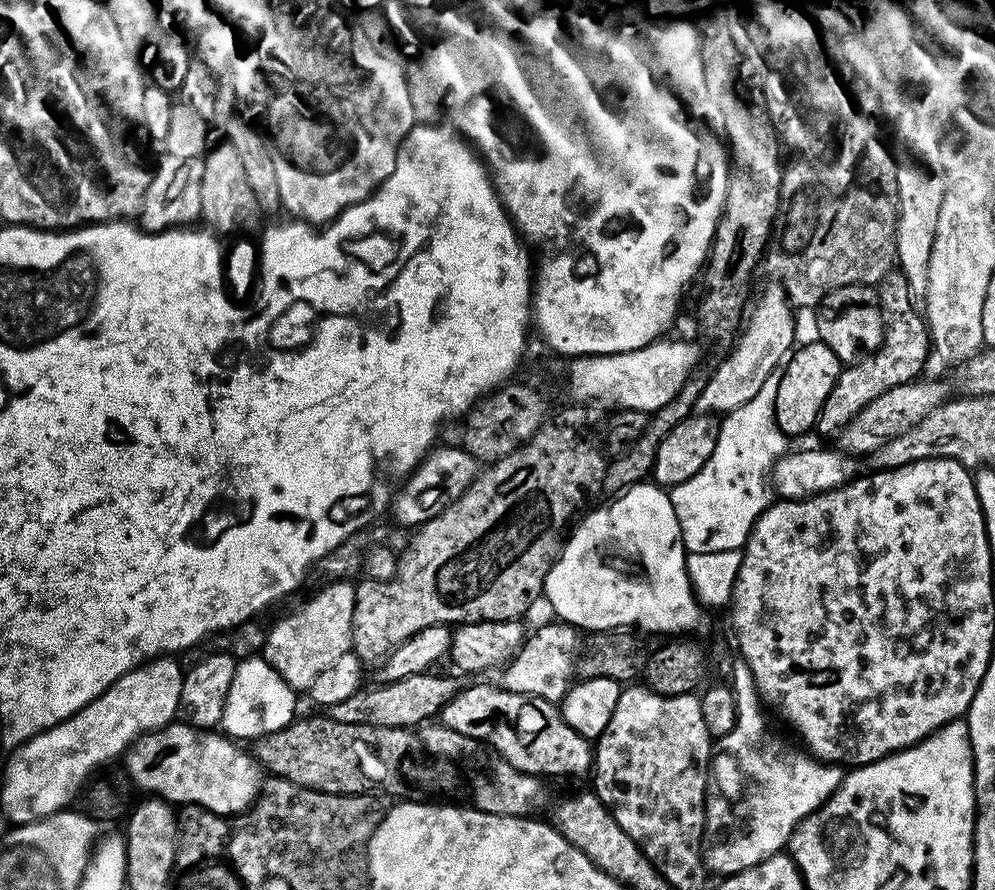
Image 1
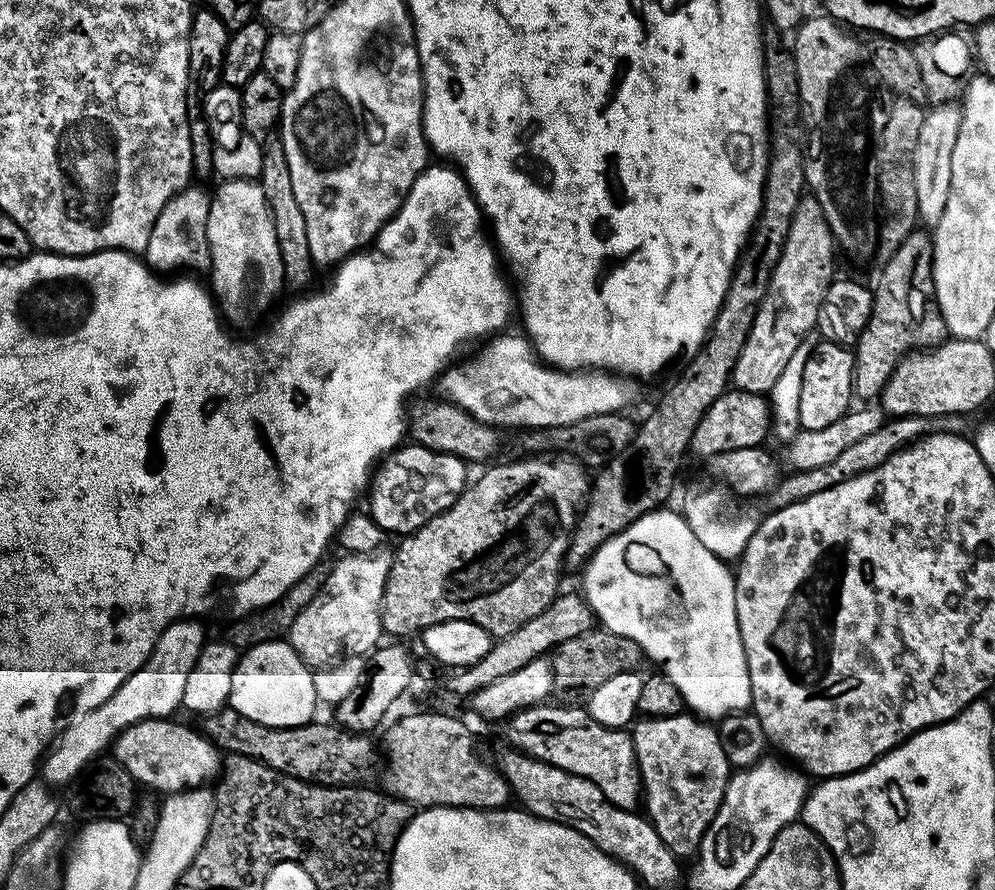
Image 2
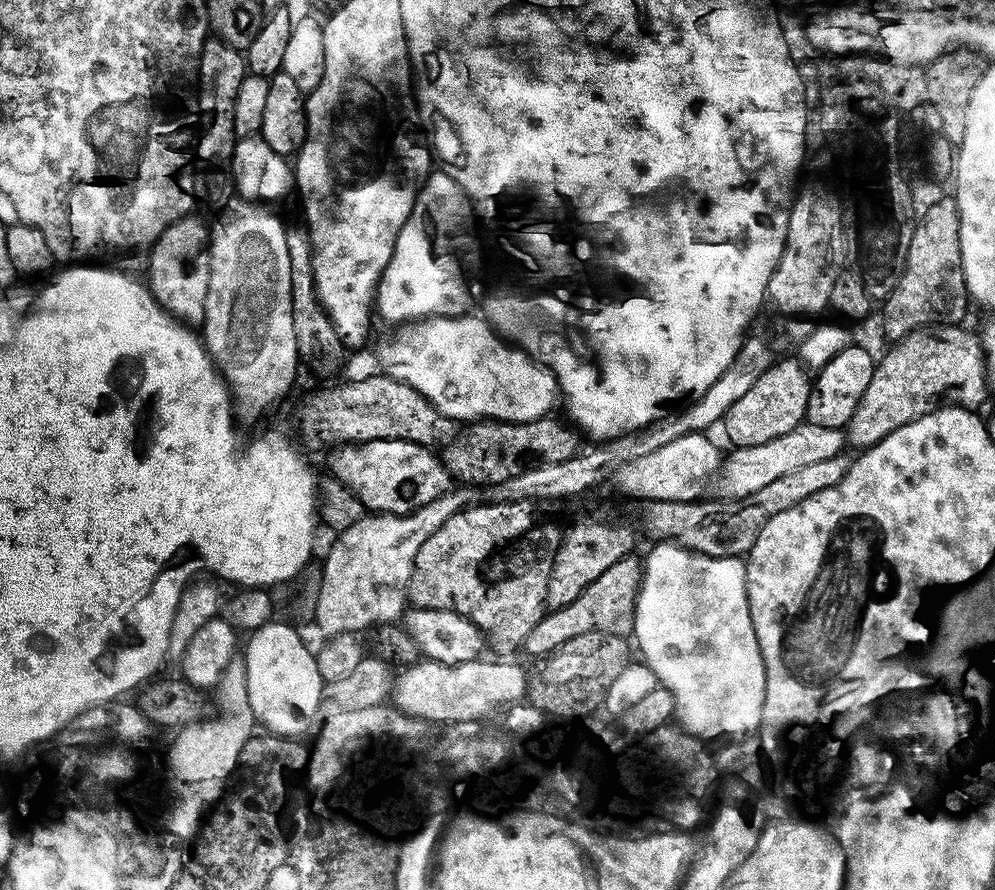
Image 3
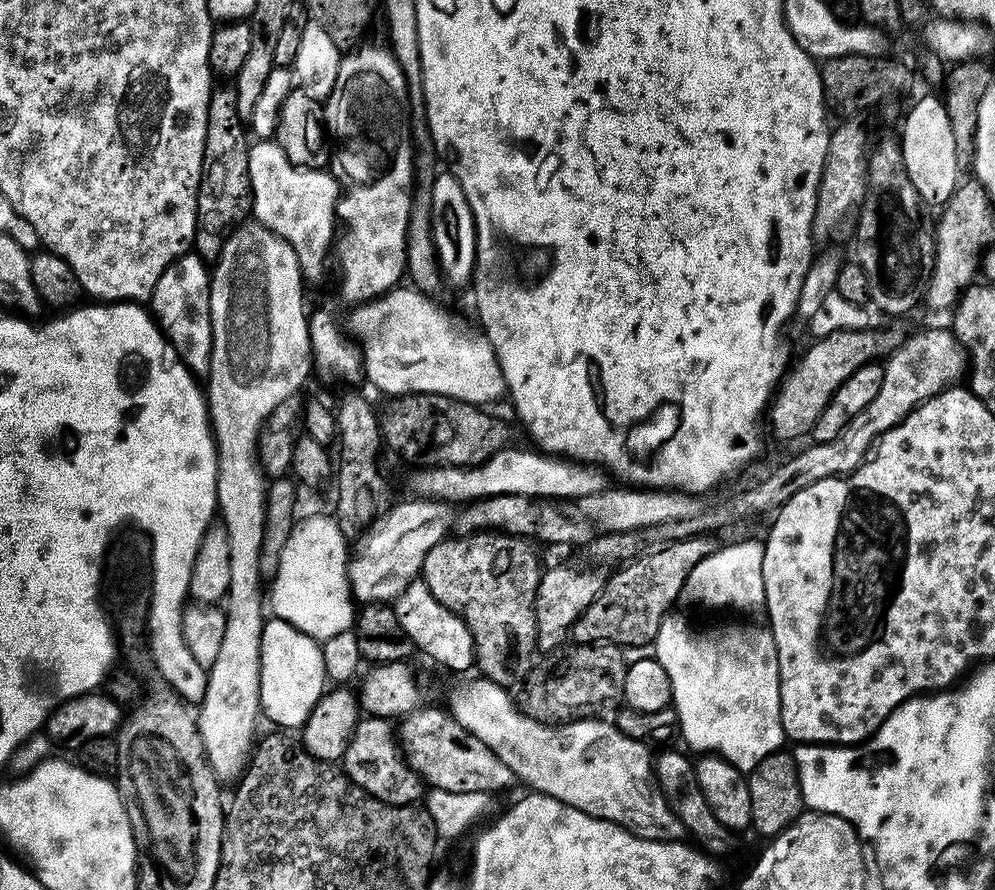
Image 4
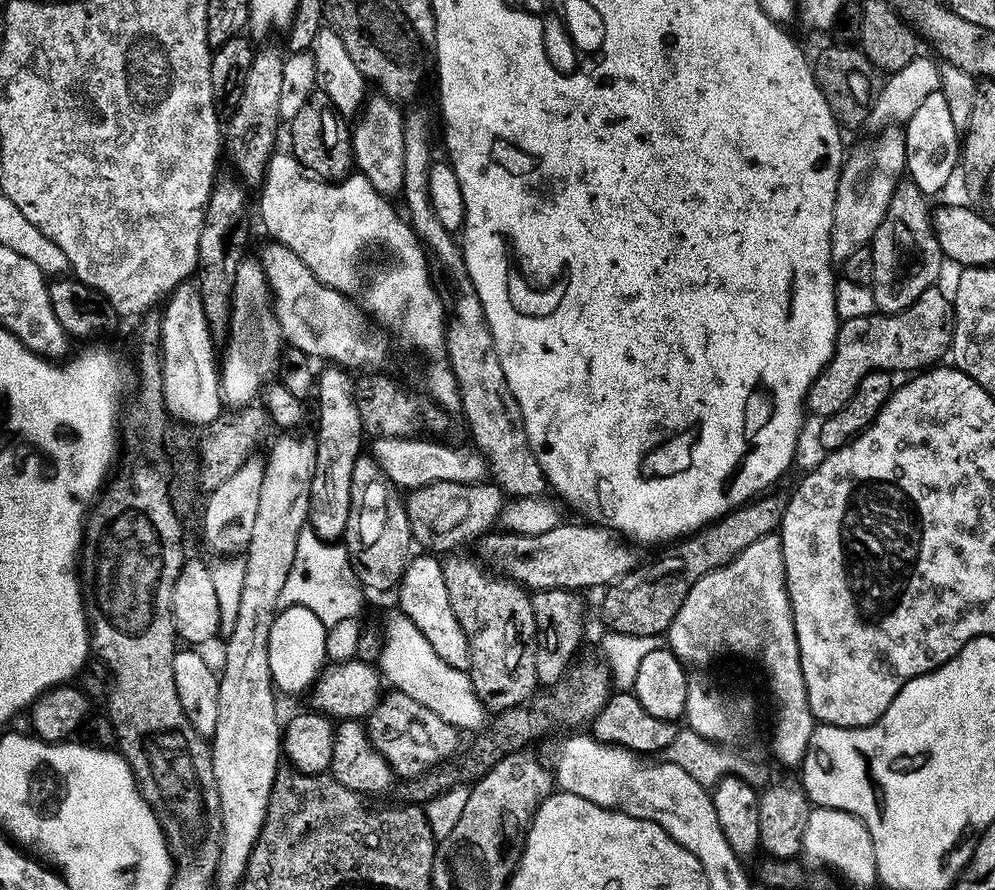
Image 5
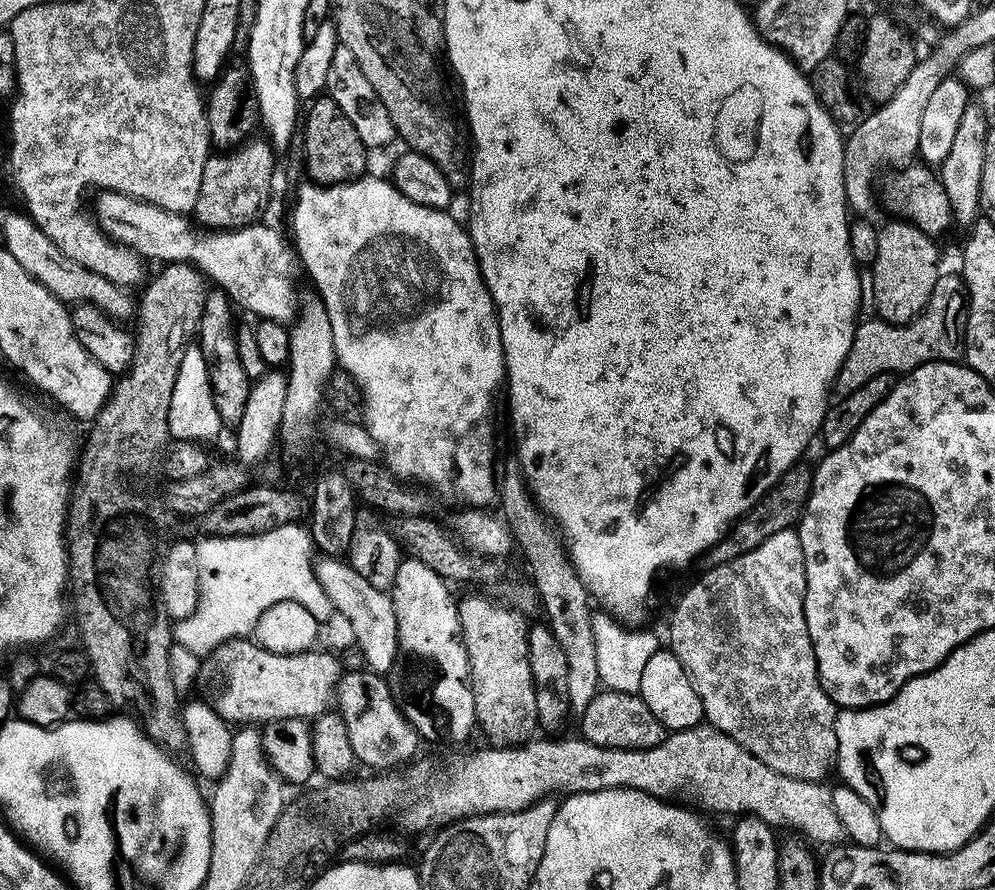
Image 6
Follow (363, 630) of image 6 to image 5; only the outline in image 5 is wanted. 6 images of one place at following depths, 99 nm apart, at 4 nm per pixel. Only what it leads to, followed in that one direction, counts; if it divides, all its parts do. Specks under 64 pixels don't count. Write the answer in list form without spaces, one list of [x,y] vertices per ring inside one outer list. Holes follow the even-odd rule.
[[[393,610],[384,620],[384,645],[380,648],[380,664],[378,671],[385,681],[388,680],[393,689],[402,694],[410,694],[414,702],[422,702],[426,710],[438,714],[446,723],[458,730],[464,728],[480,728],[484,724],[486,709],[484,703],[472,689],[472,680],[463,668],[452,668],[426,642],[422,630],[414,626],[414,622],[406,613]]]

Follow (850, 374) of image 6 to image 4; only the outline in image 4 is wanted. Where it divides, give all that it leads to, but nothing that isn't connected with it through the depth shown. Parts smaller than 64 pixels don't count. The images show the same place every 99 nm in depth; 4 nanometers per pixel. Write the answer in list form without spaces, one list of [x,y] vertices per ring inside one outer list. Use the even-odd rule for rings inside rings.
[[[868,328],[843,329],[841,332],[826,334],[811,342],[813,344],[801,354],[796,369],[794,364],[787,373],[786,379],[781,383],[770,404],[770,432],[780,440],[807,437],[812,431],[814,422],[818,422],[818,414],[822,414],[830,398],[834,398],[834,390],[838,390],[838,386],[842,386],[842,382],[846,382],[846,378],[850,378],[854,370],[877,359],[876,344],[880,348],[889,347],[886,337],[880,336],[876,340],[875,334]]]

